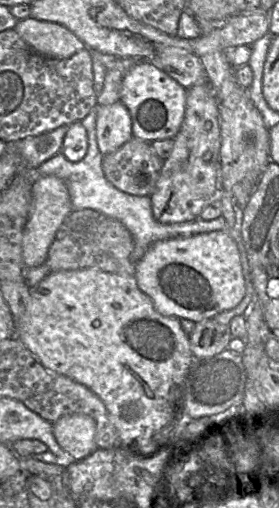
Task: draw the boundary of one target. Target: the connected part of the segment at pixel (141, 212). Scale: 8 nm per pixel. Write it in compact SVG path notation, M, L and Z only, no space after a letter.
M96 107L81 120L81 123L85 127L87 133L87 152L84 158L78 162L71 162L59 152L38 167L38 175L52 175L62 179L68 187L73 209L91 208L120 221L133 236L135 248L132 254L132 260L135 263L137 263L144 256L147 249L157 241L186 238L196 234L213 231L228 233L238 247L242 272L246 283L246 294L235 308L215 315L213 320L220 324L228 325L233 317L238 315L246 316L255 290L251 282L251 271L239 227L230 226L222 215L213 220L196 218L192 221L174 224L163 224L158 222L153 216L150 196L136 196L125 193L114 187L106 179L102 169L103 155L98 148L96 140Z

